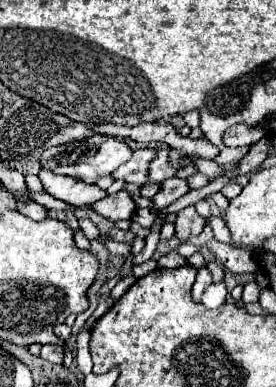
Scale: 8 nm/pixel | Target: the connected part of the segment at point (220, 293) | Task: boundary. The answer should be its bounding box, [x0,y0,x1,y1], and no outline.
[202,282,226,308]

